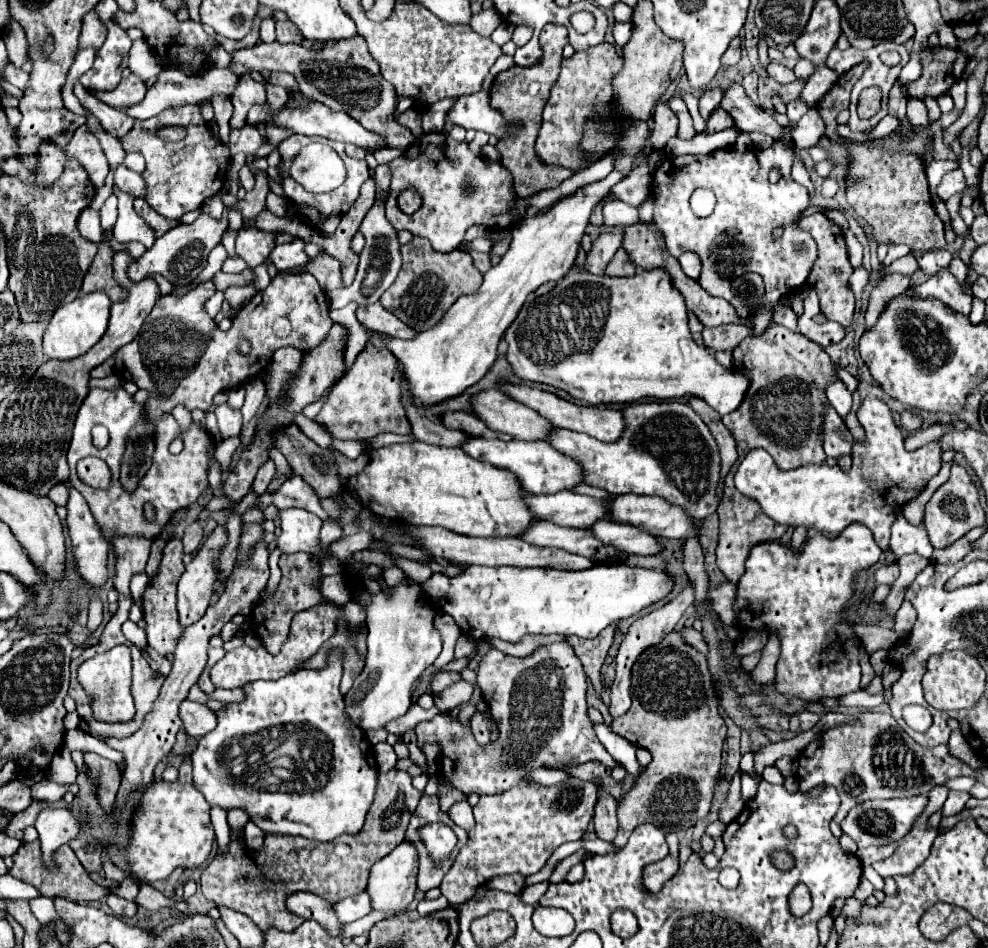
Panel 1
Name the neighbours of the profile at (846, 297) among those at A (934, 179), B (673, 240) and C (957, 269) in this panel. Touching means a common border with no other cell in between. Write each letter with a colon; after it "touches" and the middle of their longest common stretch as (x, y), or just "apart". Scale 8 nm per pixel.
A: apart
B: touches (813, 241)
C: apart

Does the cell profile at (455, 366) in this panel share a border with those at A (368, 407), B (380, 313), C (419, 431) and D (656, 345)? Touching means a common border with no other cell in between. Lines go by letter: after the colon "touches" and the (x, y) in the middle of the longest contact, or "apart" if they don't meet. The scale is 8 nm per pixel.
A: touches (391, 352)
B: touches (400, 338)
C: touches (409, 389)
D: touches (516, 317)

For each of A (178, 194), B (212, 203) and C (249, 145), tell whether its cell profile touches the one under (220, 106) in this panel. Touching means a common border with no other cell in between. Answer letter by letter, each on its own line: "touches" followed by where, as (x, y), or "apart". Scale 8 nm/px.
A: touches (221, 141)
B: apart
C: touches (229, 137)

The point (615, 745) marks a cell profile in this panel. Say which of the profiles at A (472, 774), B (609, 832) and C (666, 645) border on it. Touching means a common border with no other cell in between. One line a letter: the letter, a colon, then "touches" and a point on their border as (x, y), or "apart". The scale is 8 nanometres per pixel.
A: touches (603, 745)
B: apart
C: touches (623, 737)

